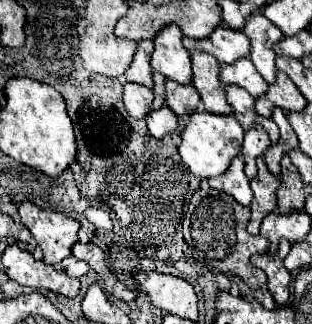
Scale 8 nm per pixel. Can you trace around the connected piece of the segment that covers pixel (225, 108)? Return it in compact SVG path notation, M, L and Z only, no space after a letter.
M191 51L193 85L201 95L201 101L209 113L231 115L233 107L225 99L223 83L219 81L219 63L205 51Z

